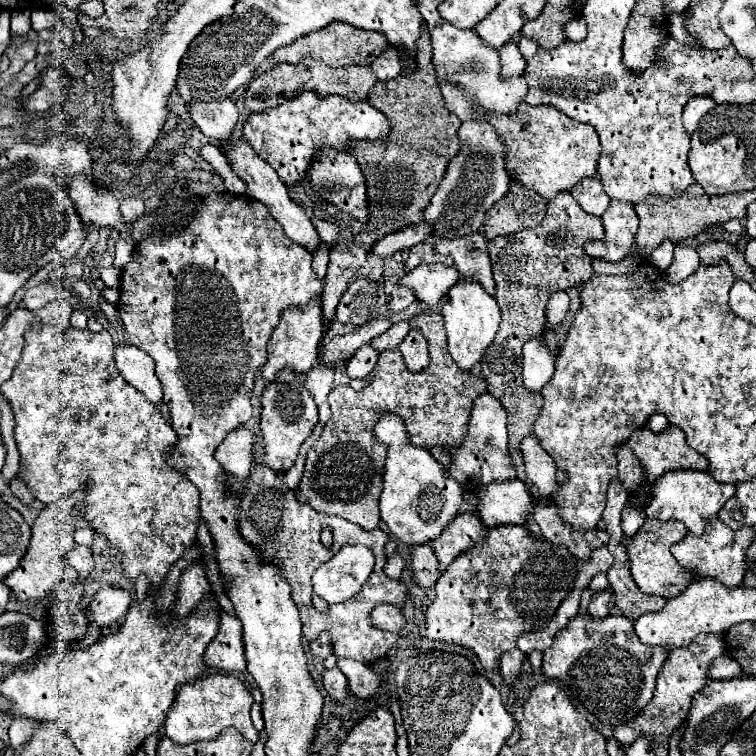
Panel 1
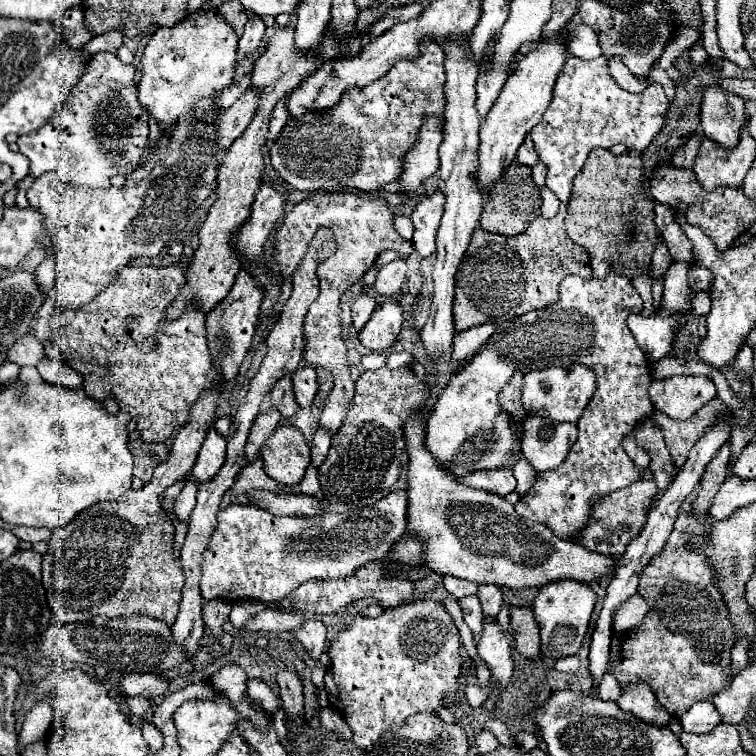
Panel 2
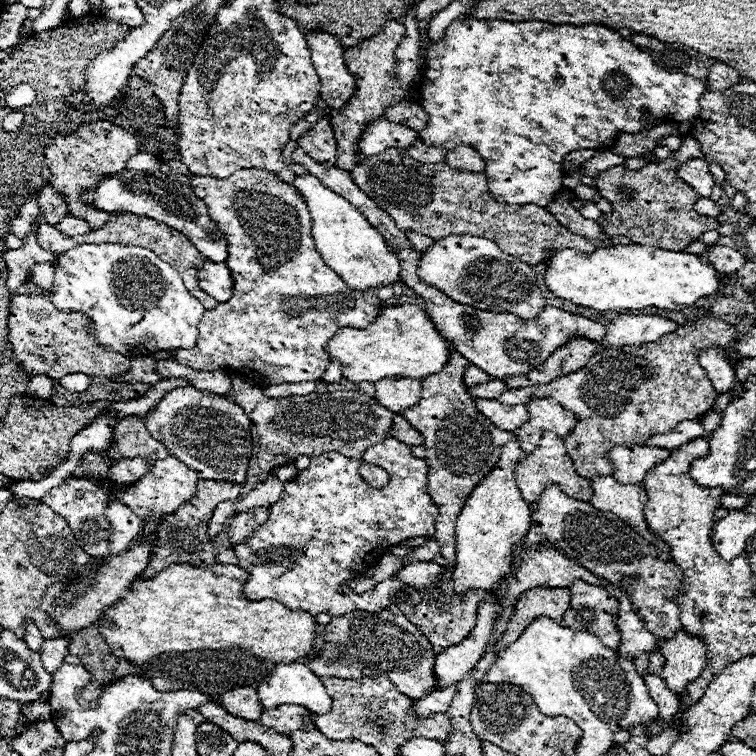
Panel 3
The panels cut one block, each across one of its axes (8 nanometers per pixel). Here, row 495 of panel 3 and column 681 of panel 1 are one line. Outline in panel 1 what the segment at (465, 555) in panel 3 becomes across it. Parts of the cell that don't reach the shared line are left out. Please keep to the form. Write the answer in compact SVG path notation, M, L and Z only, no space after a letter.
M676 470L670 474L660 476L652 490L652 502L644 510L648 518L656 520L680 520L686 524L688 532L702 534L710 516L718 514L726 500L736 492L734 484L722 484L712 478L710 472L696 472L696 470Z

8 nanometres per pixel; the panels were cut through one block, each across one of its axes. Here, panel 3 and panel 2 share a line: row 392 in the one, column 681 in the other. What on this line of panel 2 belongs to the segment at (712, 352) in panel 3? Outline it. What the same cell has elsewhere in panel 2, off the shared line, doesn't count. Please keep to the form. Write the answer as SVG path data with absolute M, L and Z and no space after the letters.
M702 700L702 702L696 702L682 718L682 728L686 732L692 732L692 734L708 734L712 732L720 722L720 712L716 710L716 706L710 702L710 700Z

